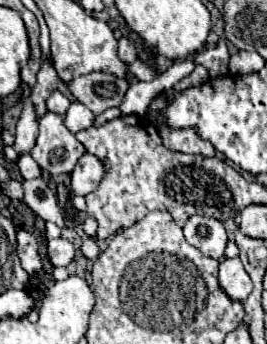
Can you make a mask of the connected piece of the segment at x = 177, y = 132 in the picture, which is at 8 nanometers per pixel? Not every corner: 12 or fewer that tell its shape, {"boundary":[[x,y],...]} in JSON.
{"boundary":[[196,127],[160,129],[170,151],[214,157],[216,149]]}

